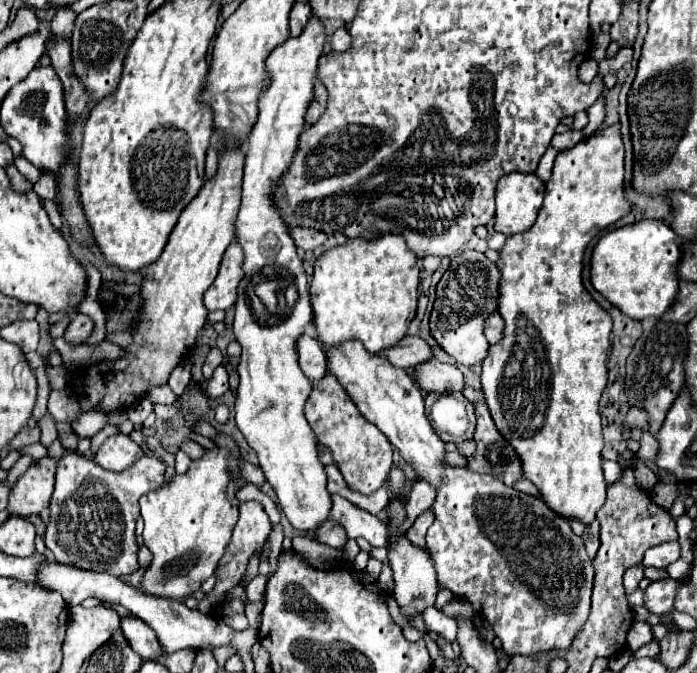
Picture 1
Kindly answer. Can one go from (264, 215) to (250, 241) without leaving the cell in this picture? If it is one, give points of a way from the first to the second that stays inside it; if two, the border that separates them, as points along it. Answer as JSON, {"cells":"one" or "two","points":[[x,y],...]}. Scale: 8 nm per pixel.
{"cells":"one","points":[[260,228]]}

